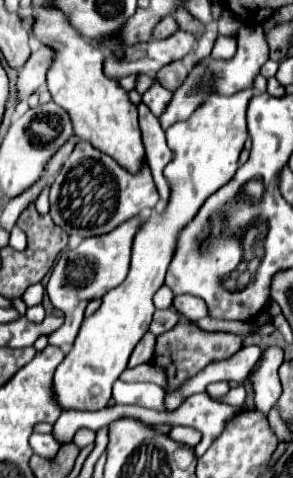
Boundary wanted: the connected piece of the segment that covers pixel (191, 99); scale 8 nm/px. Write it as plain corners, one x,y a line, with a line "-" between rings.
243,26
239,30
239,48
235,52
233,58
229,60
213,60
213,58
205,58
201,62
197,62
193,66
193,70
187,74
185,82
173,92
173,98
169,102
169,106
165,108
165,112
161,114
161,126
169,128
175,122
187,120
193,110
197,106
201,106
201,102
205,102
205,98
209,98
211,94
219,94
219,96
231,96
237,94
245,88
253,88
255,76
259,74
261,66
267,62
269,48
263,36
263,28
247,28

